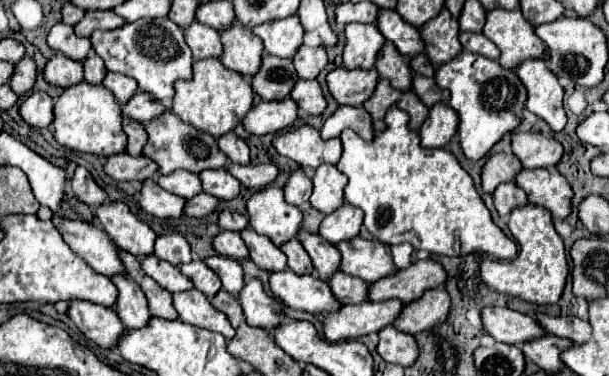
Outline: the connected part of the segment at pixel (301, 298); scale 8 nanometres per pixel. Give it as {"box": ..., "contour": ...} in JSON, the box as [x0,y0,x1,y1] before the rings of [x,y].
{"box":[270,268,340,314],"contour":[[[288,268],[282,272],[270,272],[270,290],[282,304],[294,310],[316,314],[324,310],[338,310],[340,306],[326,282],[312,274],[298,276]]]}

